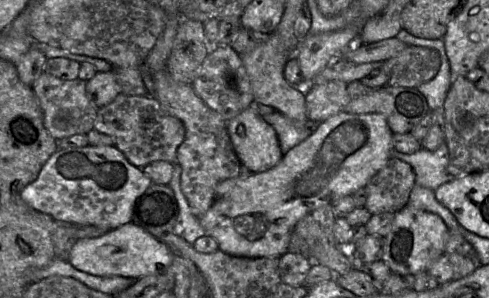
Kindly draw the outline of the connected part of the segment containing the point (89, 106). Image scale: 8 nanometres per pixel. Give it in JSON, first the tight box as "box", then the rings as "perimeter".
{"box":[32,71,99,140],"perimeter":[[[43,71],[34,82],[32,89],[42,111],[44,127],[56,140],[76,134],[88,134],[94,128],[99,108],[86,94],[86,81],[62,80]]]}

